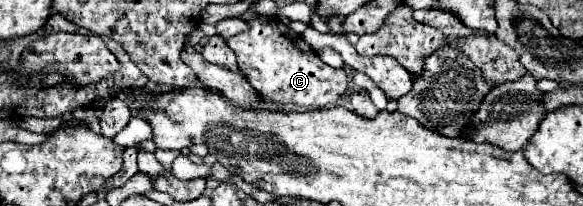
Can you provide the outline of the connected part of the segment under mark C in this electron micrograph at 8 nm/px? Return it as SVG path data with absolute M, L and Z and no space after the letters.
M259 16L249 22L251 28L247 32L235 34L229 38L229 48L237 54L237 64L241 66L243 74L247 76L249 84L265 96L269 102L281 102L281 104L297 104L301 108L325 108L329 104L335 104L335 100L347 90L347 74L343 68L327 66L317 52L303 40L303 36L289 30L285 24L279 22L279 18L267 18Z

